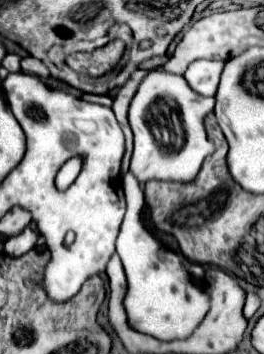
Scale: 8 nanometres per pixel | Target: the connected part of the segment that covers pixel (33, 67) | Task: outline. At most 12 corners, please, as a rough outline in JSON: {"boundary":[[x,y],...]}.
{"boundary":[[34,57],[22,59],[22,71],[50,79],[48,67]]}

